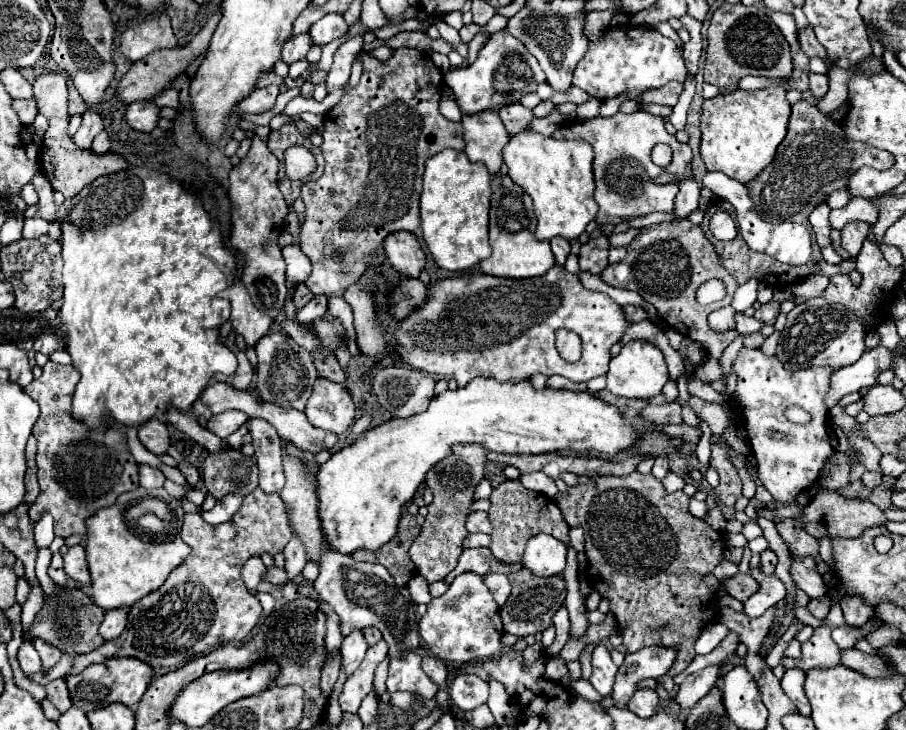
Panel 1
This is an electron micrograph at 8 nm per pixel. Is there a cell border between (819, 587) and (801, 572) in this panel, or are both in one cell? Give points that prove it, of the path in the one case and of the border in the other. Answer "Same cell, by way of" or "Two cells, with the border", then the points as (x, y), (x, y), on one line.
Same cell, by way of (809, 579)

